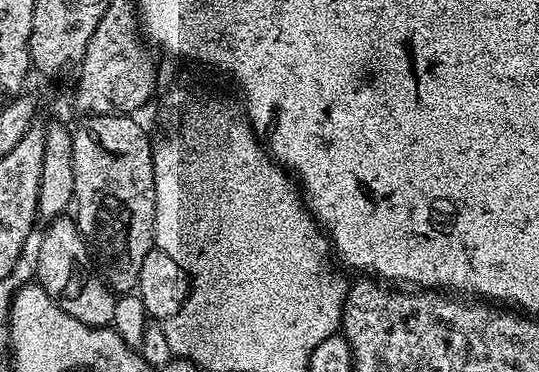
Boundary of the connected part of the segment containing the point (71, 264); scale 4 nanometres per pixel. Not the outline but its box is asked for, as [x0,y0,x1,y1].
[35,217,115,327]

